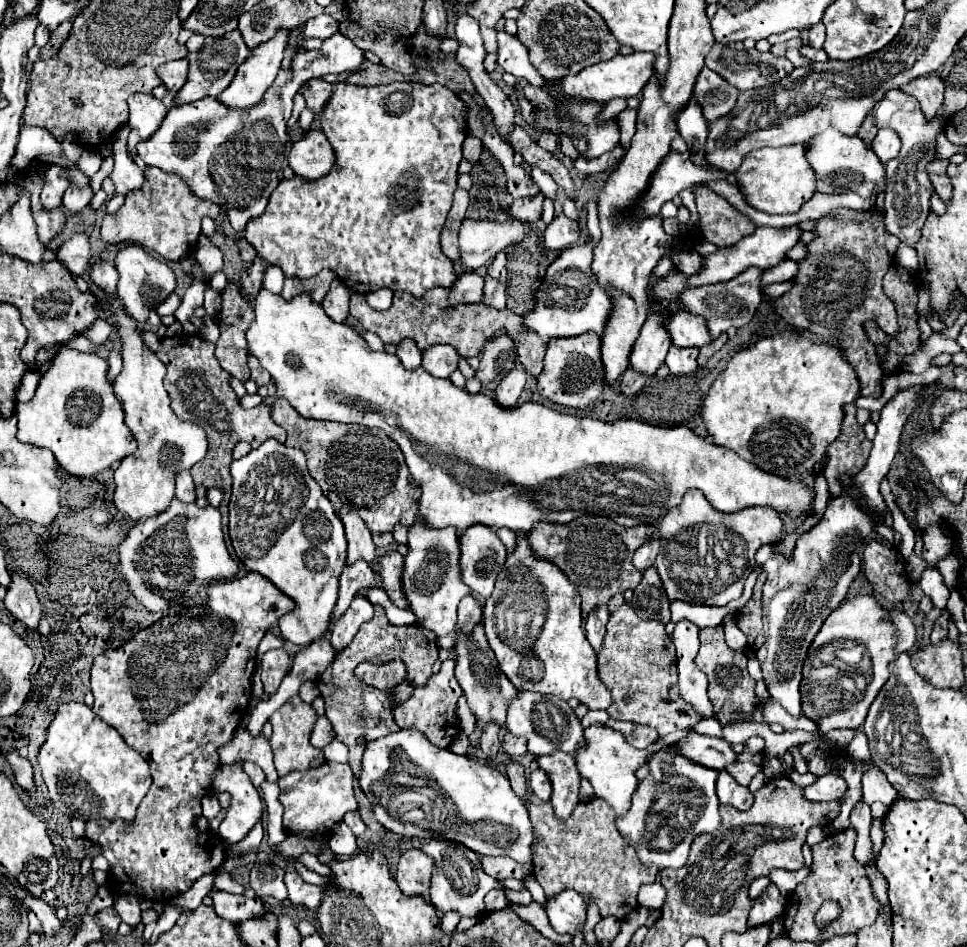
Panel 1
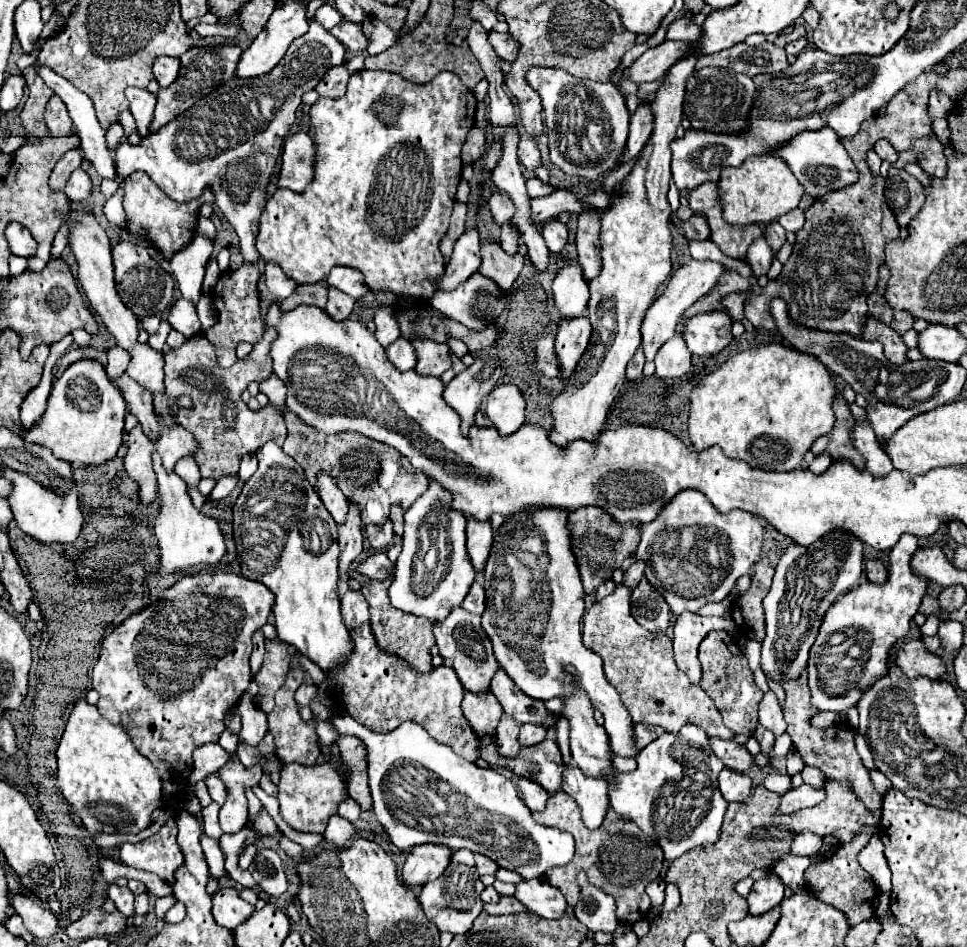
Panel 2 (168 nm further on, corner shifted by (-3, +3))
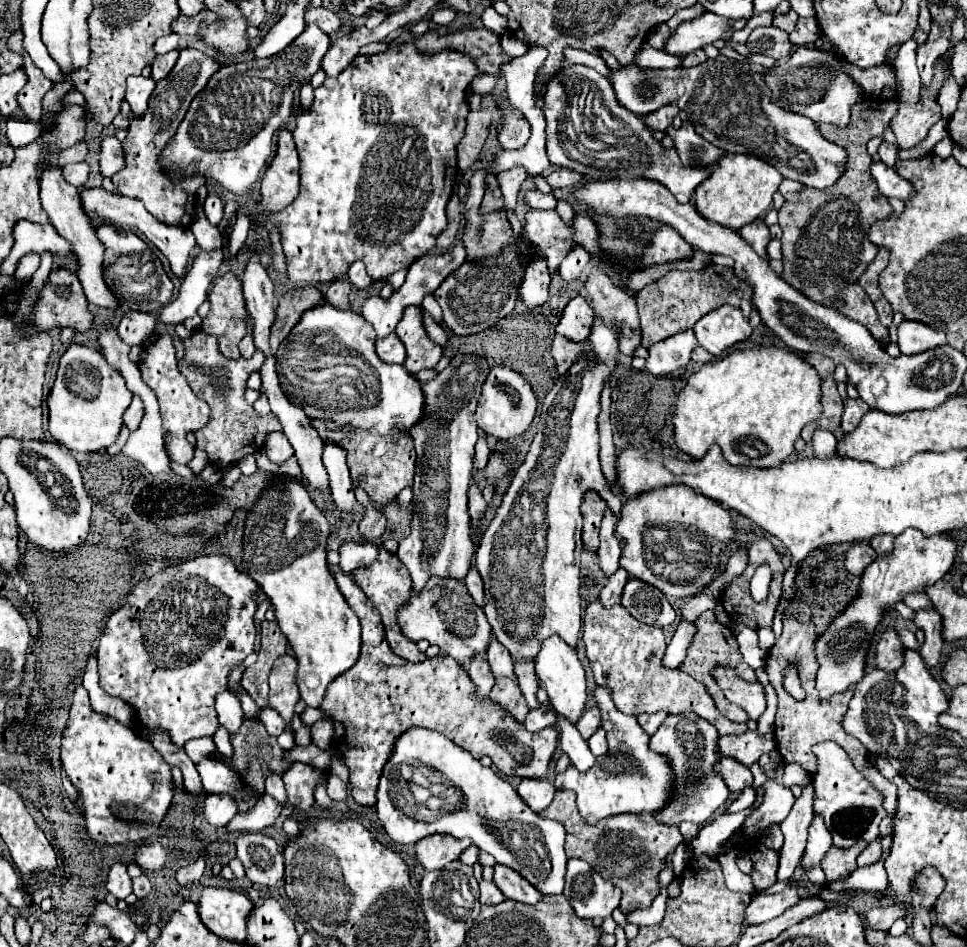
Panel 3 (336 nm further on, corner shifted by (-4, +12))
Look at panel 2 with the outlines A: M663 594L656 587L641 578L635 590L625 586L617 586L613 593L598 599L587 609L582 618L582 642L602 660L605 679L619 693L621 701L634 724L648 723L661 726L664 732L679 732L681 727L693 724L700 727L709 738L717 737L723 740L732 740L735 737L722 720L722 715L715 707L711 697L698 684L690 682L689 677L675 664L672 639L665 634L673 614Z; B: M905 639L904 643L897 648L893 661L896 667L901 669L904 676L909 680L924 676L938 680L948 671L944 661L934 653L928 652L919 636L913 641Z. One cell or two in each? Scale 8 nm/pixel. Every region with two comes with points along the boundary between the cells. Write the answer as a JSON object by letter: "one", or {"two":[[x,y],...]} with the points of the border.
{"A":{"two":[[631,590],[629,595],[630,614],[644,628],[652,632],[664,632]]},"B":"one"}

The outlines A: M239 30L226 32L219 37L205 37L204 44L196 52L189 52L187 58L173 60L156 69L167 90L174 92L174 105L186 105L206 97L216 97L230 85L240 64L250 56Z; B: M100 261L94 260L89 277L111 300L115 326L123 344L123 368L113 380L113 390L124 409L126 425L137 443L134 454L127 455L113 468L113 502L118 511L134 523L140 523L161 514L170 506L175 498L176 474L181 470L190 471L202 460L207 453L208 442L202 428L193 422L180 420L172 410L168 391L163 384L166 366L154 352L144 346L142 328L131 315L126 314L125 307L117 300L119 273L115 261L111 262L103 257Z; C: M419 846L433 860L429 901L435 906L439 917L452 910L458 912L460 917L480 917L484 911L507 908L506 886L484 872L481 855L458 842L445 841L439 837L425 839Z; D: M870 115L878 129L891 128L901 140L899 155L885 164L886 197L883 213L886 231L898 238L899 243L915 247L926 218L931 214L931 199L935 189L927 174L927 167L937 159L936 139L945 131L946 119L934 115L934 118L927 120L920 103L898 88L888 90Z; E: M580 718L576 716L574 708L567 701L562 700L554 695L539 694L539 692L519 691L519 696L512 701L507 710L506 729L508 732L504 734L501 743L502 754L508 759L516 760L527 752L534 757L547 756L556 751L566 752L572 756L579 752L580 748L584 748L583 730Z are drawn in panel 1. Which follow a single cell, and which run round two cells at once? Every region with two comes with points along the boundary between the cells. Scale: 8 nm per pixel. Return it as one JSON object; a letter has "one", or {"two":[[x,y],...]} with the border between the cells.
{"A":{"two":[[187,58],[188,70],[185,82],[175,93]]},"B":"one","C":{"two":[[505,892],[500,888],[492,889],[484,897],[485,910]]},"D":"one","E":{"two":[[508,732],[510,731],[515,735],[522,736],[526,741],[527,751]]}}

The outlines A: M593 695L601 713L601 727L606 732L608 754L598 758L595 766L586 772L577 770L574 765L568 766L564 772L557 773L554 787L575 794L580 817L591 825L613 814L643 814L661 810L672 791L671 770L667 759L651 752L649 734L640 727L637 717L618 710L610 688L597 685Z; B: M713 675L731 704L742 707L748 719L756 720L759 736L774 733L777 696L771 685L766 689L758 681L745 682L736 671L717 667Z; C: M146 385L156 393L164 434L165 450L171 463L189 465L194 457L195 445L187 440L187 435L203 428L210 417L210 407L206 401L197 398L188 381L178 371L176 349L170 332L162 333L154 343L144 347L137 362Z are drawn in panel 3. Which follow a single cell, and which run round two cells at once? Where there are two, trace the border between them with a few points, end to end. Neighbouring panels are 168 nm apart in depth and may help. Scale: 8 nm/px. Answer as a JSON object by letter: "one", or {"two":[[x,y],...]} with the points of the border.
{"A":"one","B":{"two":[[765,689],[766,707],[757,721]]},"C":"one"}

